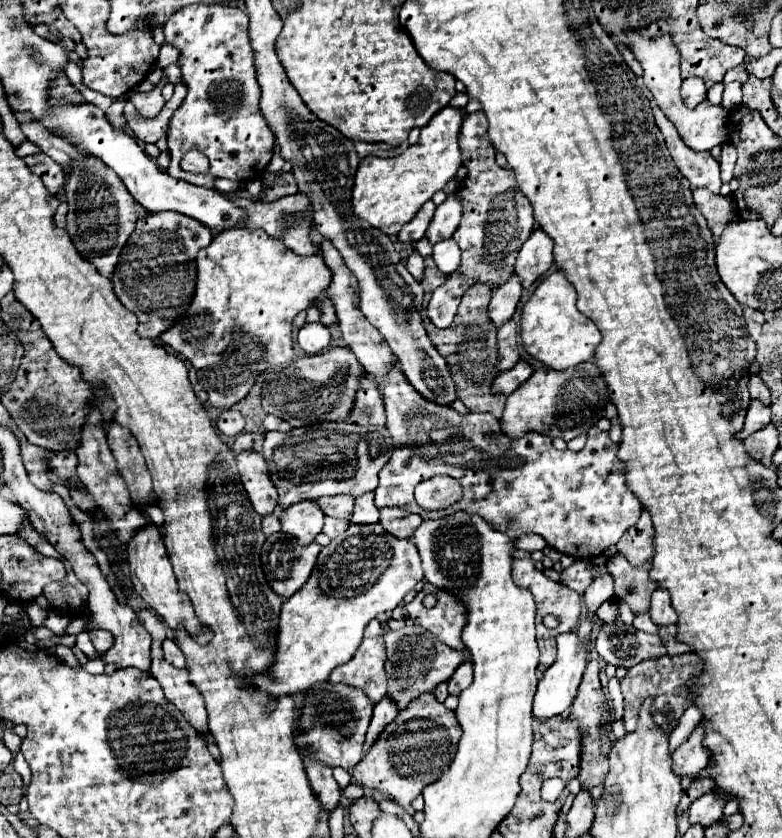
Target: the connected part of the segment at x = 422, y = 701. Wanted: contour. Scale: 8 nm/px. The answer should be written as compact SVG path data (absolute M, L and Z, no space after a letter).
M422 693L382 731L372 749L354 767L352 779L356 785L386 793L398 805L410 805L426 785L434 783L450 767L460 733L456 713L436 701L434 693Z

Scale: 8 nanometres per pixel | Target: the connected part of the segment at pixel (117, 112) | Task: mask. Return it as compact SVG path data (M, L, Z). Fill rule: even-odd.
M120 97L120 99L116 99L116 101L112 103L112 107L106 109L106 117L110 119L110 125L112 125L112 127L118 127L118 129L124 129L124 127L126 127L124 103L126 103L126 99Z

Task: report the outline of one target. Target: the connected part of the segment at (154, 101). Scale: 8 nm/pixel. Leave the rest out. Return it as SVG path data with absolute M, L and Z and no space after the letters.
M156 87L154 91L150 93L140 93L140 91L134 91L132 95L128 95L128 99L134 103L134 107L138 109L138 113L142 117L156 117L162 107L164 107L164 97L160 95L160 87Z

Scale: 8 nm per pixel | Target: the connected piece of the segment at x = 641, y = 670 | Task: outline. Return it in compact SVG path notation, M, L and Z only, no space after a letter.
M694 653L674 655L674 657L660 657L660 659L648 659L638 663L636 667L628 669L626 679L622 681L622 693L624 693L624 727L626 733L636 731L638 723L638 707L644 703L644 699L654 699L652 715L658 727L666 733L672 733L682 717L682 713L692 705L692 695L688 693L686 681L690 681L696 673L702 671L702 663Z

